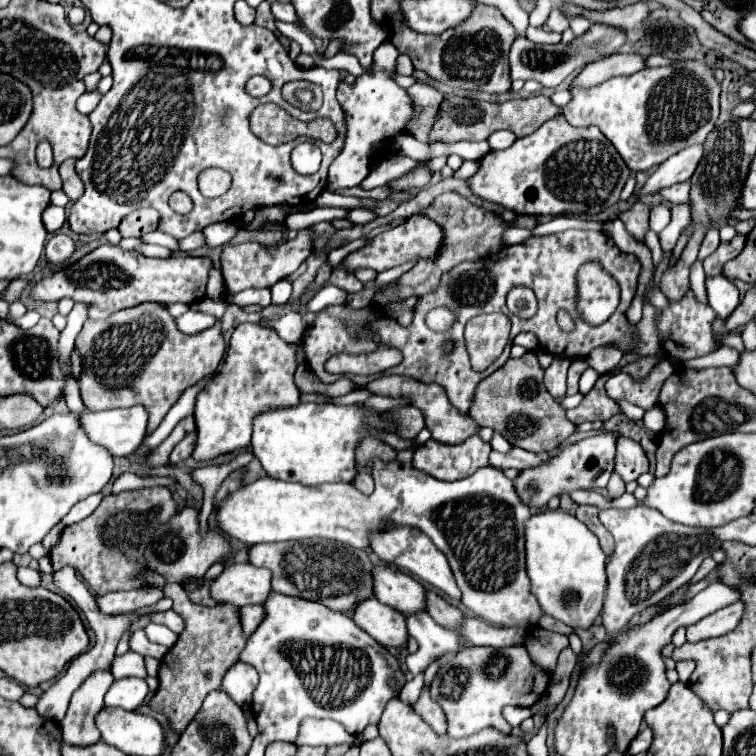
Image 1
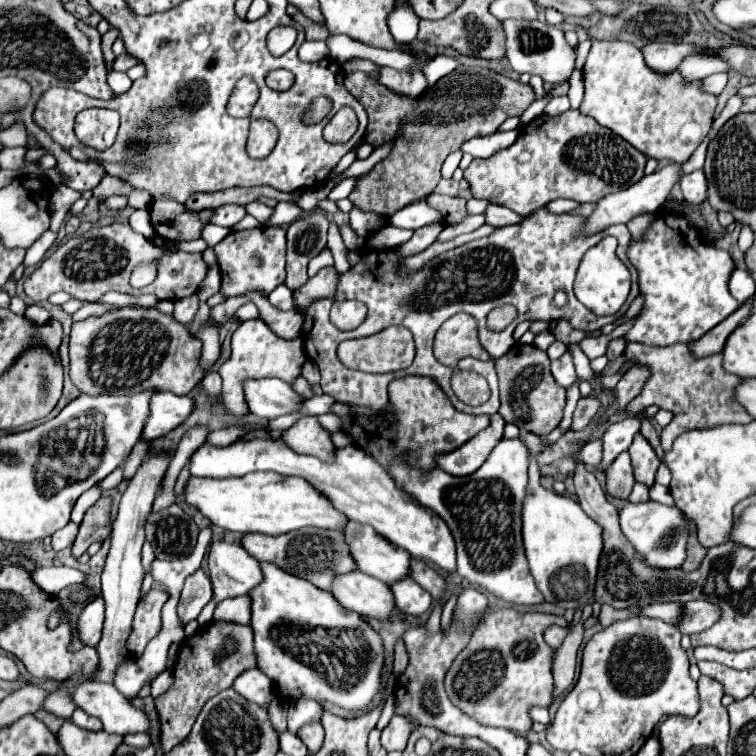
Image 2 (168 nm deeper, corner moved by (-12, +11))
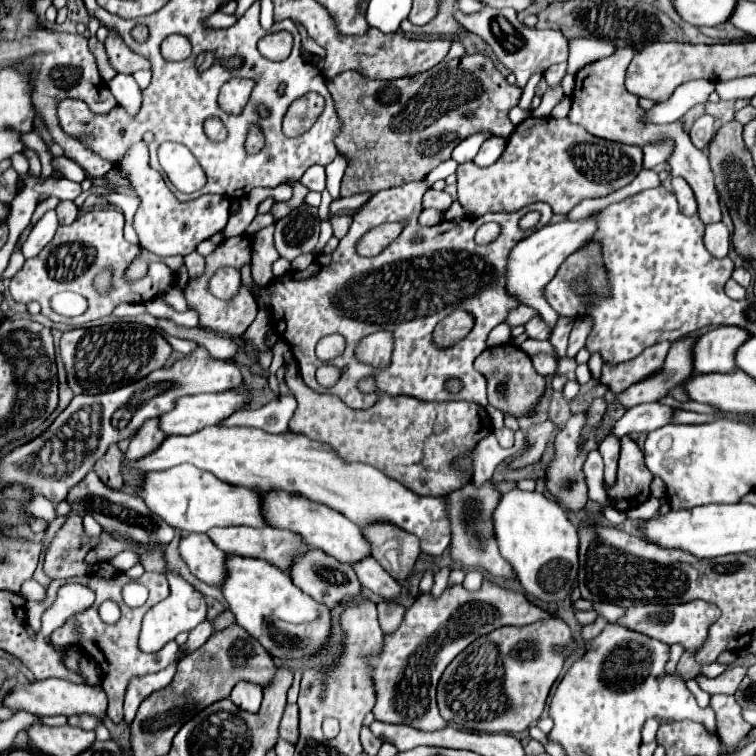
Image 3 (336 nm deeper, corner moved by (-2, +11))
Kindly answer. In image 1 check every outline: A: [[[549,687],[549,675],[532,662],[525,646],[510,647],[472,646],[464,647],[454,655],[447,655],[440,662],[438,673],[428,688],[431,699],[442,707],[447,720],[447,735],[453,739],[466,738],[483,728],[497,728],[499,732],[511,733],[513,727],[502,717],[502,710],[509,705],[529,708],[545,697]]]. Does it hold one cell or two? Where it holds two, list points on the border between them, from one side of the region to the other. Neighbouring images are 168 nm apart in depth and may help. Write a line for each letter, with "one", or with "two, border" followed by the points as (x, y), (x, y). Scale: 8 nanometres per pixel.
A: one

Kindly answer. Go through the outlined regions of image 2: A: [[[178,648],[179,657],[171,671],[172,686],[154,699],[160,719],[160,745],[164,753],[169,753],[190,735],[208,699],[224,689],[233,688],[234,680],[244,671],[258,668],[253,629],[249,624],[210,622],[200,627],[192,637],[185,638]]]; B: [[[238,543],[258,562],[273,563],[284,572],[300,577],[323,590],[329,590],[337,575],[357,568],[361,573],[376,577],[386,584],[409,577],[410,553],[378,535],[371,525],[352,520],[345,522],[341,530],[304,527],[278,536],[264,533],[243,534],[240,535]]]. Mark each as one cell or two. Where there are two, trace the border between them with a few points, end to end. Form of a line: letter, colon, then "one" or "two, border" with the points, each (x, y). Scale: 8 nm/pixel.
A: one
B: two, border (341, 530), (343, 541), (348, 547), (351, 559), (357, 567)

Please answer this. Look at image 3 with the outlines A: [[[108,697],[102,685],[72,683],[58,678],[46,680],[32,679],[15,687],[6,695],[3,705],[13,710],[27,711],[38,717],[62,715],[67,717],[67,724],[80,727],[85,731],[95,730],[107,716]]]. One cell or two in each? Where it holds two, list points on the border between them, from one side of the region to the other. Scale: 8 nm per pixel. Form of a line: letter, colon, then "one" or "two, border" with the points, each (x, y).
A: two, border (67, 718), (70, 715), (88, 714), (95, 716), (99, 721)

